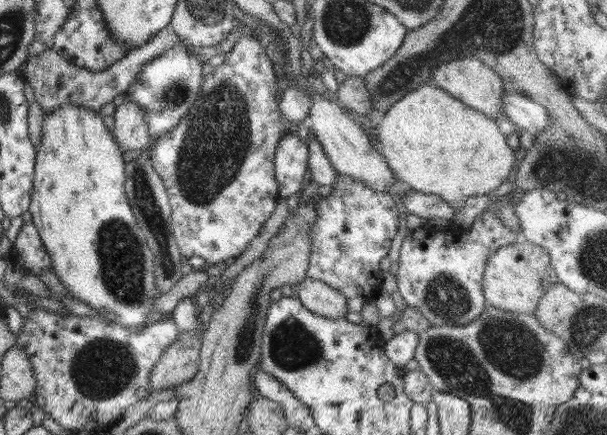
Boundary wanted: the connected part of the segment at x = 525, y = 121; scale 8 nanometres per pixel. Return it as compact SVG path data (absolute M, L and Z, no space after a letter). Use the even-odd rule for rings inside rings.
M506 91L501 99L503 114L523 131L541 131L553 121L541 104L516 91Z

